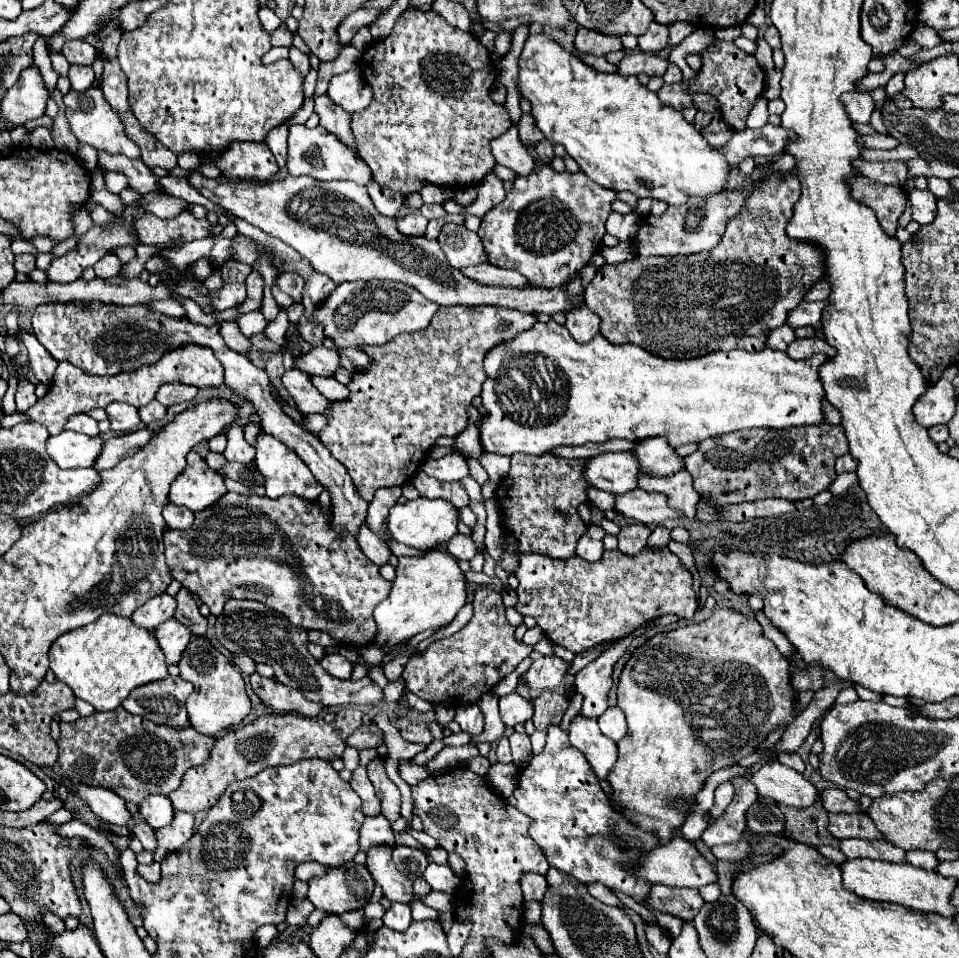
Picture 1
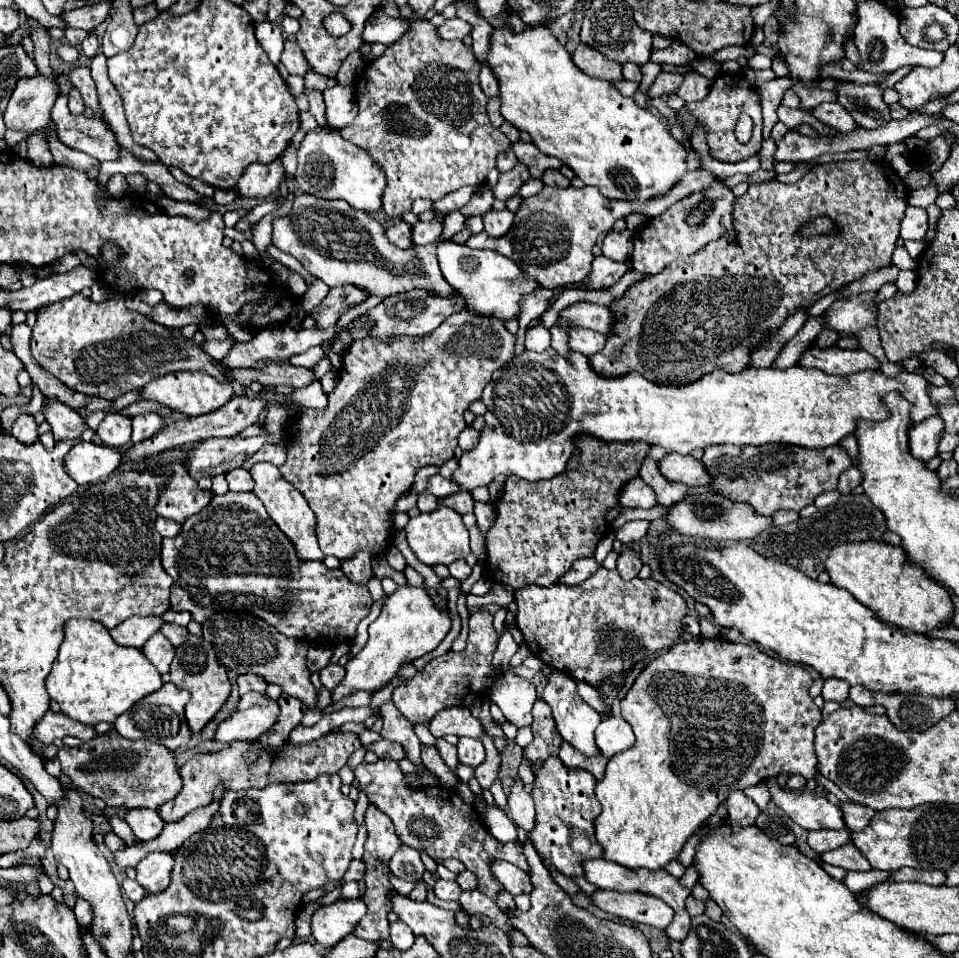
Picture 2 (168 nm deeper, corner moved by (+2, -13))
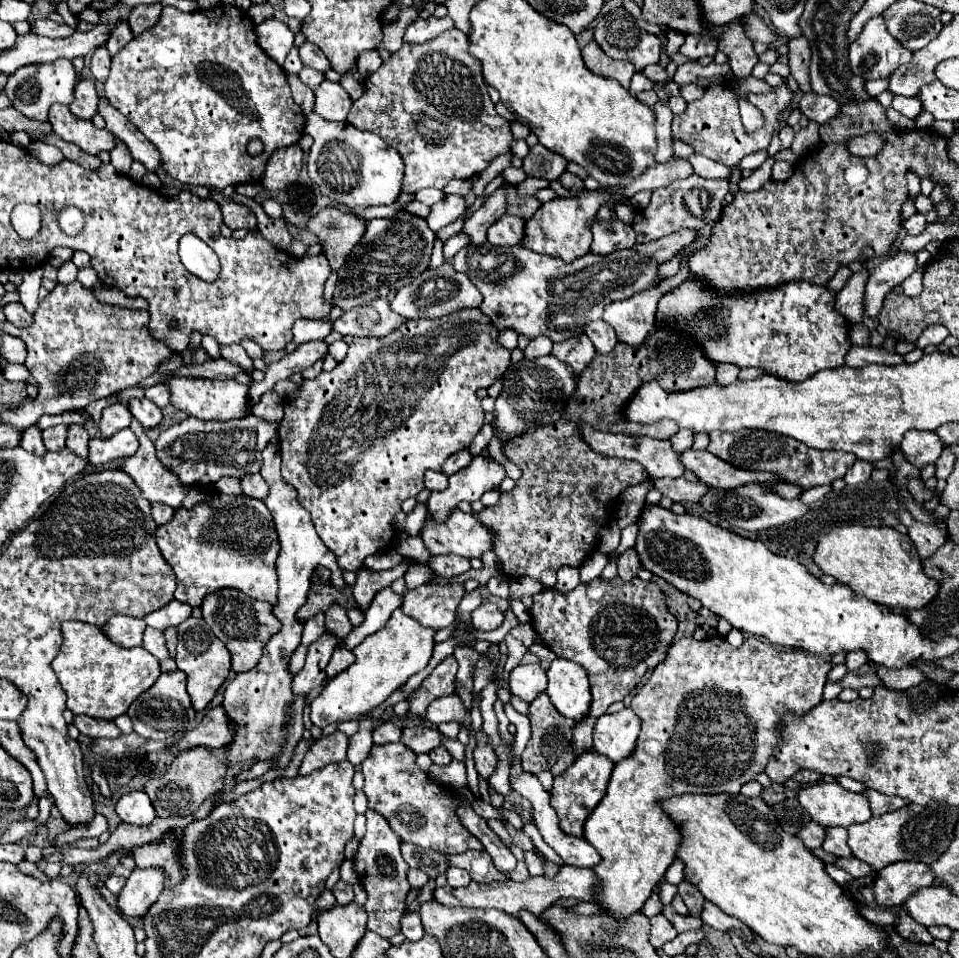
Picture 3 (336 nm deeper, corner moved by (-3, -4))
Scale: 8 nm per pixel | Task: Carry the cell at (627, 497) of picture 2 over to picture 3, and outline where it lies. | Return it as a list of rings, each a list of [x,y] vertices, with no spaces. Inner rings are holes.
[[[680,477],[680,479],[654,479],[654,487],[662,495],[670,497],[672,501],[684,501],[684,503],[688,503],[688,501],[696,503],[710,491],[710,487],[706,487],[702,481],[692,483],[692,481],[686,481],[684,477]]]

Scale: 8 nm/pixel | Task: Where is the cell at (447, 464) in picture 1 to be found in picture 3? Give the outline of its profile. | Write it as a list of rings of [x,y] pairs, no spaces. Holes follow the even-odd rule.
[[[428,471],[424,475],[424,483],[426,483],[426,489],[430,491],[444,491],[448,487],[448,477],[440,471]]]

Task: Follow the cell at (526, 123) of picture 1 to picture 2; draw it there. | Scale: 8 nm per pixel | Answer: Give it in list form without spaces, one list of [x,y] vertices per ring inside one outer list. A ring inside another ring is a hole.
[[[517,162],[513,170],[499,176],[499,182],[493,186],[493,194],[499,200],[507,200],[517,194],[517,188],[529,178],[529,168],[523,162]]]

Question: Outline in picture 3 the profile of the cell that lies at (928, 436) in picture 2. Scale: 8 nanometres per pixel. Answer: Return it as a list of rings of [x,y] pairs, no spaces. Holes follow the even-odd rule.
[[[908,431],[900,443],[900,451],[906,461],[920,471],[930,463],[936,463],[942,449],[942,441],[934,431]]]

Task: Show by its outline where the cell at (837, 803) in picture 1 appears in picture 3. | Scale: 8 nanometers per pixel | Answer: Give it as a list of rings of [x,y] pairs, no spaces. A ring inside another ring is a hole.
[[[866,789],[864,795],[870,801],[870,809],[872,809],[872,815],[874,817],[884,815],[884,813],[890,813],[890,811],[896,811],[896,809],[902,809],[902,807],[906,807],[910,803],[910,801],[902,801],[900,797],[890,797],[890,795],[878,793],[874,789]]]

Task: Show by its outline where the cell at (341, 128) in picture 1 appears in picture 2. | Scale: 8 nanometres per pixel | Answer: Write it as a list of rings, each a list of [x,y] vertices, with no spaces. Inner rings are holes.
[[[305,88],[305,94],[309,96],[309,114],[315,116],[317,124],[321,128],[327,128],[327,122],[325,122],[325,104],[323,104],[323,94],[319,90],[307,90]]]

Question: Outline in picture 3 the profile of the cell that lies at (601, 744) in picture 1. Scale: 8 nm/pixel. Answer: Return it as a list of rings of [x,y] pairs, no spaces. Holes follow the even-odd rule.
[[[554,659],[548,669],[548,689],[546,689],[554,707],[574,719],[582,721],[590,709],[590,685],[586,669],[570,659]]]

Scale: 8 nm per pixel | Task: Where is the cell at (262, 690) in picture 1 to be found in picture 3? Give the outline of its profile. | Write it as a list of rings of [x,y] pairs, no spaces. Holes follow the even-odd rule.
[[[222,705],[212,707],[200,721],[200,725],[192,731],[188,731],[182,739],[178,739],[170,753],[178,755],[182,751],[188,751],[190,747],[208,747],[208,749],[216,749],[216,747],[224,747],[228,741],[232,741],[234,731],[230,731],[232,725],[226,721],[226,713],[222,709]]]

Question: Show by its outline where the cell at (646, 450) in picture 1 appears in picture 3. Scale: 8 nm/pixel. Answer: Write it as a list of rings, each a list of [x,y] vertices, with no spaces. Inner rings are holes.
[[[688,449],[682,453],[680,459],[684,467],[690,469],[708,487],[736,489],[748,483],[782,483],[782,479],[774,477],[774,473],[754,473],[754,471],[732,467],[730,463],[714,457],[710,451]]]

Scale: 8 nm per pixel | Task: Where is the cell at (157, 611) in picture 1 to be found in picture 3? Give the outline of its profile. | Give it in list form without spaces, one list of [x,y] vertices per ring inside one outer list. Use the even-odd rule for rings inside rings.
[[[116,615],[116,617],[110,617],[110,621],[102,627],[104,635],[120,645],[120,647],[138,647],[142,645],[142,633],[146,629],[146,623],[144,619],[134,619],[134,617],[124,617],[124,615]]]

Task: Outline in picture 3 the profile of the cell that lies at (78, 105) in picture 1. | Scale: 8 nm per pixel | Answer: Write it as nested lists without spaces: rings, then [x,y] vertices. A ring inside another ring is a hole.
[[[54,103],[48,113],[48,123],[60,139],[78,145],[82,151],[90,155],[114,149],[114,137],[110,131],[98,129],[92,121],[74,117],[66,105]]]

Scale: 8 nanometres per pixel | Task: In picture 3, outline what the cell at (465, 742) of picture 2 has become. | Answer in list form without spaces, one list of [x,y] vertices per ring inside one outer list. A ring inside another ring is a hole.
[[[486,745],[484,747],[476,747],[474,749],[474,765],[476,765],[478,775],[488,779],[494,773],[496,765],[498,765],[498,757],[496,757],[494,749],[486,747]]]

